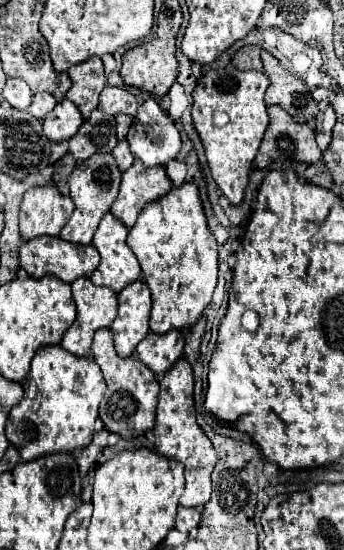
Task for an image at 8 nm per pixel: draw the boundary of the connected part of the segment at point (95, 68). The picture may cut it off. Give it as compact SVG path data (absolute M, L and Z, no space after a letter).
M94 56L82 64L76 64L68 70L68 76L72 80L72 88L66 92L66 98L72 100L82 112L82 118L88 120L90 112L98 106L98 96L102 88L106 86L102 60Z

